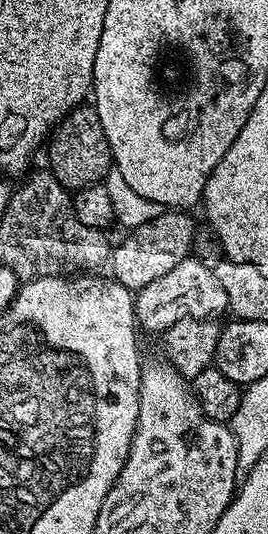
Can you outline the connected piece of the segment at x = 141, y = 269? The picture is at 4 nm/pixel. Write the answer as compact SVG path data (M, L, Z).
M166 211L157 215L155 219L150 219L149 223L130 230L126 234L128 237L120 245L116 244L112 248L109 262L110 276L132 291L149 287L153 279L161 279L161 275L173 271L177 263L192 256L191 244L196 228L197 221L189 214Z

